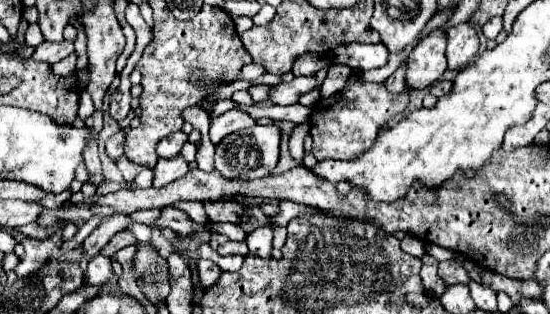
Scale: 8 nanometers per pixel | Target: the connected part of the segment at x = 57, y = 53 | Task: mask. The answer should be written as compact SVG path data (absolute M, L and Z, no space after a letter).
M63 40L63 42L59 42L59 44L43 42L43 44L39 44L39 46L35 48L35 52L33 52L31 58L37 60L37 62L55 64L55 62L67 58L71 52L73 52L73 42L67 42L67 40Z

